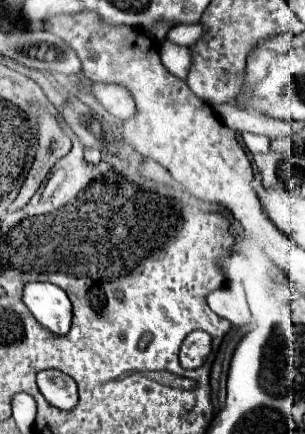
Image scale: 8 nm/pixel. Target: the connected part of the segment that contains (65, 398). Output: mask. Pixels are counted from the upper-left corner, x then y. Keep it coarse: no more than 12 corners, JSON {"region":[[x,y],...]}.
{"region":[[42,370],[38,388],[60,410],[78,404],[76,382],[60,370]]}

